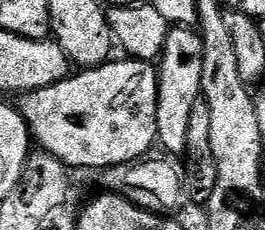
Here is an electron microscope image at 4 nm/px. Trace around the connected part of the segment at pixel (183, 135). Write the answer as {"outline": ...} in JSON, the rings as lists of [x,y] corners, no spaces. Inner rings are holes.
{"outline":[[[175,26],[168,31],[157,61],[159,73],[159,97],[157,98],[157,140],[167,152],[186,153],[187,134],[193,114],[193,106],[201,100],[201,62],[203,45],[194,31]]]}

